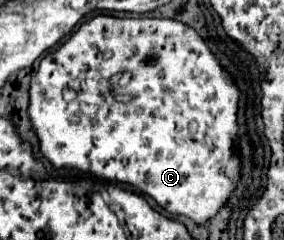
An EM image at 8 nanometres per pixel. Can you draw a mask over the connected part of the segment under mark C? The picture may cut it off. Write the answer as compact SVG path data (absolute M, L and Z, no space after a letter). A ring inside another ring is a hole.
M94 16L92 20L84 22L60 48L56 48L54 52L48 52L42 62L40 68L36 72L36 78L32 78L32 88L30 88L30 108L28 114L32 118L34 124L34 132L40 140L40 152L46 160L52 162L54 168L76 168L82 172L92 172L100 178L106 180L116 180L122 184L130 184L134 188L138 188L144 194L150 194L164 210L172 212L172 214L182 214L192 218L196 224L204 224L208 218L212 218L222 206L224 202L230 198L230 194L236 188L238 182L238 172L240 172L240 160L236 158L230 142L236 140L236 110L238 110L238 96L240 90L236 88L232 76L222 70L222 66L218 64L218 60L212 56L212 52L208 50L206 42L186 24L176 22L176 20L168 20L168 18L114 18L114 16ZM118 72L130 72L132 80L122 86L116 88L114 92L108 92L108 82L114 74ZM82 106L96 109L94 116L88 116L82 112Z

